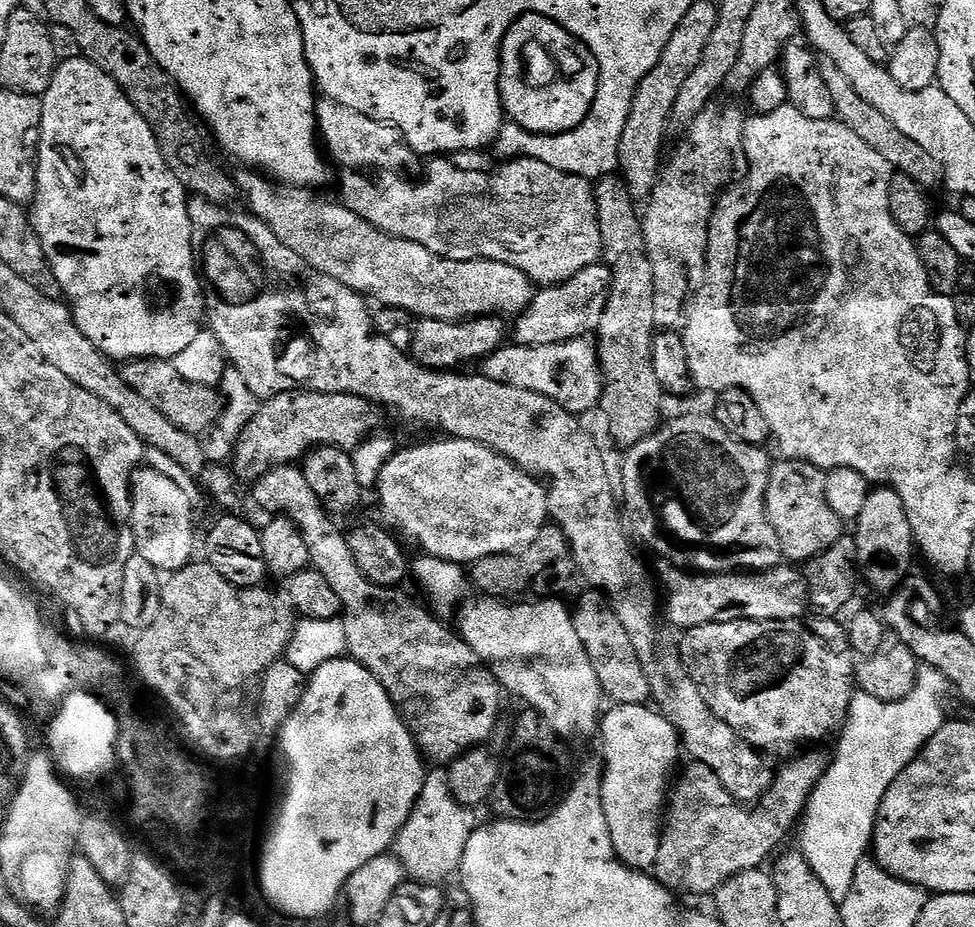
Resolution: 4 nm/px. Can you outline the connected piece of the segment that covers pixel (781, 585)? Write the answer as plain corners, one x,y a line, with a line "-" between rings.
675,566
660,572
664,583
662,600
668,603
668,620
679,630
731,620
795,620
805,615
806,589
803,575
792,568
777,566
769,572
751,574
697,574

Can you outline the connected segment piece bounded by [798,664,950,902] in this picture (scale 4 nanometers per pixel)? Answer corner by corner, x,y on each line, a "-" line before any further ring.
920,664
916,670
914,690
910,690
910,694
906,694
906,698
898,702
882,702
861,691
853,695
848,706
848,718
838,736
840,745
836,748
836,756
834,752
824,776
812,791
798,828
799,851
810,870
818,874
818,882
826,886
832,900
844,901
846,894
850,892
850,886
854,884
854,872
858,869
858,864
866,859
872,842
872,830
876,826
876,815
886,790
894,782
894,778
902,774
904,767
924,749
926,742
930,742
930,738
934,738
934,734
938,734
940,727
946,723
944,695
949,695
949,692
948,679
941,672
934,670
934,666
929,664

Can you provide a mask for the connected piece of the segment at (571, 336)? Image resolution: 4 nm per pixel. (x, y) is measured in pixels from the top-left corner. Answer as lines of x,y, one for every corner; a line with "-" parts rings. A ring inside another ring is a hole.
597,262
578,270
570,279
560,284
541,287
519,316
515,317
515,343
533,348
554,346
558,342
578,340
595,333
606,306
608,287
612,281
610,270
603,262

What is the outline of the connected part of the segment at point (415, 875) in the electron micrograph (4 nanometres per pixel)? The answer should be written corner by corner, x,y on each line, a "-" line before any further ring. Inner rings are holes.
436,766
424,777
424,785
416,798
416,805
408,821
396,835
394,855
409,881
443,885
448,875
455,873
462,862
466,842
474,831
473,813
454,798
448,786
448,773

